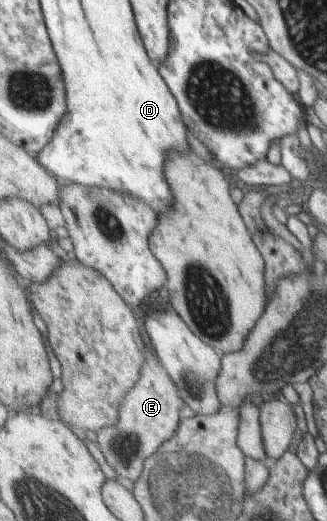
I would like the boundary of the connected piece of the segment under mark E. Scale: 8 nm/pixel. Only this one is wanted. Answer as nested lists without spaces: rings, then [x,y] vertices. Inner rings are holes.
[[[147,342],[144,344],[144,362],[146,364],[142,368],[141,380],[135,382],[135,388],[123,394],[123,400],[119,404],[118,421],[97,433],[97,442],[107,464],[117,475],[134,483],[143,478],[146,462],[176,435],[183,420],[181,410],[185,406],[185,400],[181,398],[175,381],[171,380],[165,365],[157,357],[155,348]]]

